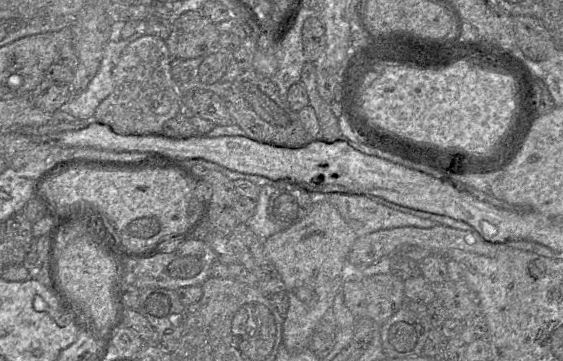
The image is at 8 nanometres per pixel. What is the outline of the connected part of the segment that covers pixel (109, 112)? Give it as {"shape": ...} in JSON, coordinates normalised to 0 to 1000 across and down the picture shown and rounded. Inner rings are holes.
{"shape":[[[254,97],[231,119],[218,139],[201,194],[202,249],[176,288],[163,332],[194,349],[211,374],[288,371],[291,343],[325,310],[323,266],[313,247],[304,208],[306,163],[293,114],[282,105]]]}

